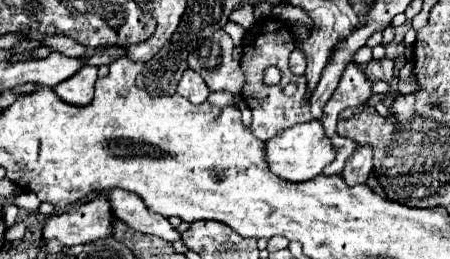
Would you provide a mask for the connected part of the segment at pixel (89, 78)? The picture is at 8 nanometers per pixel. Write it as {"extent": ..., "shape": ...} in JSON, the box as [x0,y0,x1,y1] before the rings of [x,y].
{"extent":[53,64,97,106],"shape":[[[85,64],[81,66],[81,70],[77,70],[77,74],[73,74],[73,78],[67,78],[65,82],[57,84],[53,90],[57,92],[57,96],[69,104],[75,106],[85,106],[93,100],[93,86],[97,82],[97,66]]]}

